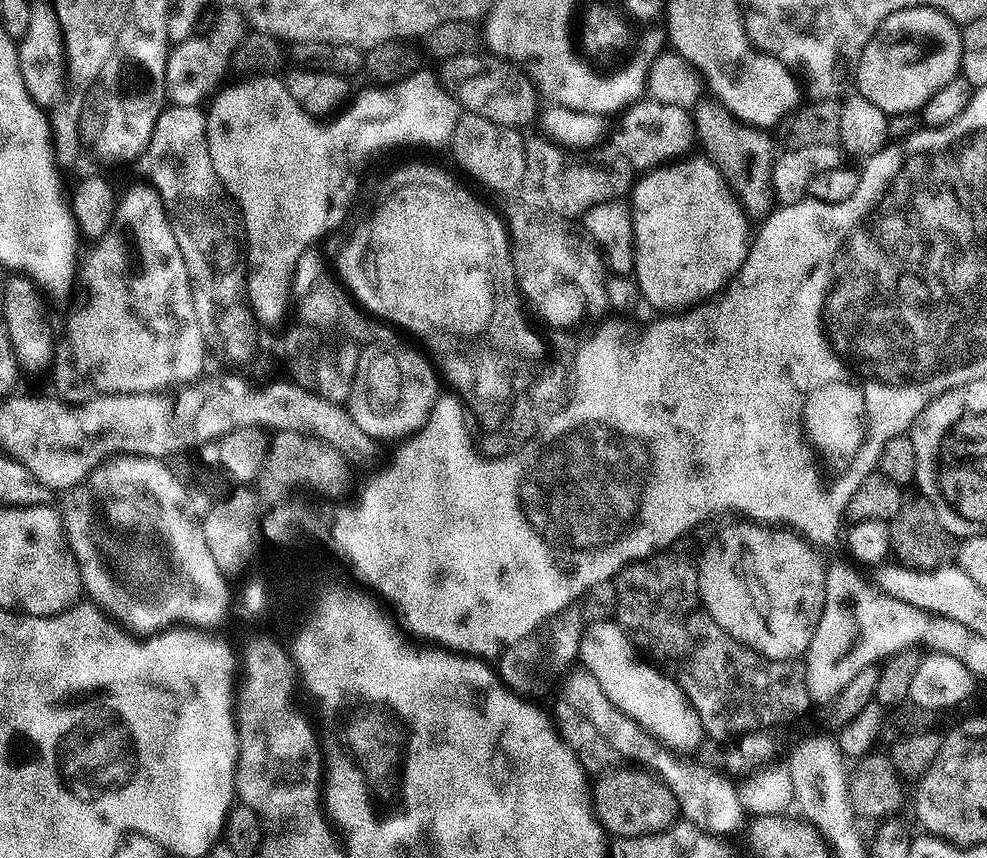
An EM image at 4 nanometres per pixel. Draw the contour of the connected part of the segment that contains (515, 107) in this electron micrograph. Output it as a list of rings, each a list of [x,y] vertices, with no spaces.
[[[480,55],[454,56],[450,61],[452,80],[456,83],[454,95],[460,101],[461,109],[473,116],[486,118],[503,128],[524,130],[535,116],[537,119],[542,108],[542,96],[536,85],[523,67],[503,58]]]

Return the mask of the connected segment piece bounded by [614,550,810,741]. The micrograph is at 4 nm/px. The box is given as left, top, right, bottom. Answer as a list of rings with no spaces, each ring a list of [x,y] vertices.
[[[665,550],[651,558],[628,564],[614,578],[616,615],[614,617],[637,653],[644,652],[649,661],[684,691],[684,697],[698,714],[705,737],[728,740],[749,734],[764,734],[767,728],[788,724],[810,707],[806,670],[796,660],[768,660],[765,656],[740,644],[726,630],[712,623],[700,602],[696,588],[696,564],[677,550]]]

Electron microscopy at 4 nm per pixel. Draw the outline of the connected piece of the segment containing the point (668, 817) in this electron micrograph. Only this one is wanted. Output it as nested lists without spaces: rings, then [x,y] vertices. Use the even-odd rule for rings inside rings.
[[[636,766],[613,767],[597,775],[590,788],[590,809],[600,827],[612,838],[664,832],[678,820],[676,799],[660,780]]]

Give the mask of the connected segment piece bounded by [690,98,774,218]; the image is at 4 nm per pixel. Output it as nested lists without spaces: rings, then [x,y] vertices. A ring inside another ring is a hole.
[[[715,98],[697,100],[690,115],[698,148],[700,144],[699,151],[707,156],[709,162],[720,171],[724,181],[732,187],[740,207],[749,217],[767,216],[774,202],[770,187],[774,151],[772,152],[771,142],[764,137],[767,135],[733,119]]]

